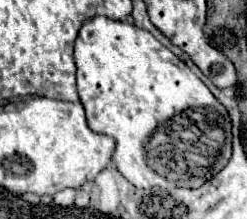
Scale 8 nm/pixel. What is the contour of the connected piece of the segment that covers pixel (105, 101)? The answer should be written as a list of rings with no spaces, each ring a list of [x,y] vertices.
[[[97,16],[97,18],[91,18],[87,20],[79,34],[77,34],[77,40],[75,40],[75,52],[73,52],[73,58],[75,58],[75,66],[77,66],[77,92],[79,92],[79,98],[81,98],[81,104],[85,108],[85,114],[87,114],[87,124],[93,132],[97,134],[107,134],[115,140],[115,152],[113,152],[113,162],[117,166],[117,170],[137,188],[143,188],[143,190],[149,190],[149,188],[175,188],[175,186],[181,186],[181,188],[199,188],[203,182],[207,182],[209,178],[213,178],[219,170],[223,170],[223,166],[229,162],[231,158],[231,122],[229,122],[229,114],[227,110],[223,108],[223,104],[209,92],[209,88],[189,70],[189,66],[185,62],[181,62],[169,48],[165,48],[153,34],[149,34],[147,30],[135,26],[135,24],[129,24],[129,22],[117,22],[117,20],[111,20],[111,18],[105,18],[105,16]]]

